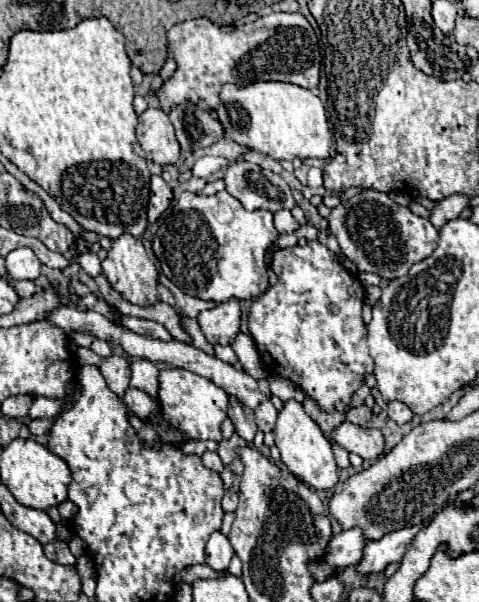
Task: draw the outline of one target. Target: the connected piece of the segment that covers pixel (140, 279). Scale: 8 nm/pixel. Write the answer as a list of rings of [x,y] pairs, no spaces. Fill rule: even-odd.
[[[123,233],[123,237],[117,237],[111,245],[111,249],[107,251],[107,259],[101,263],[103,267],[103,275],[107,277],[109,285],[119,291],[127,301],[135,303],[135,305],[153,305],[157,303],[159,295],[157,295],[157,269],[153,265],[153,261],[147,257],[147,251],[141,243],[141,239],[131,237],[129,233]]]

